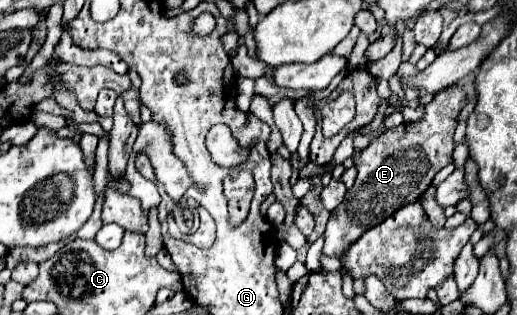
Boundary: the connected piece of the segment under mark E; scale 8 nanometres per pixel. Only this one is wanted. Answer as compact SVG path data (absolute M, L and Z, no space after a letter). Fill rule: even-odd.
M451 86L435 94L425 106L425 114L417 122L403 122L395 128L387 128L375 142L371 142L361 154L355 154L355 166L361 172L361 186L353 186L345 200L335 208L325 230L327 256L339 258L339 252L357 240L367 228L379 224L399 208L417 202L421 194L431 186L435 174L453 162L453 134L457 118L465 106L465 92L461 86Z

